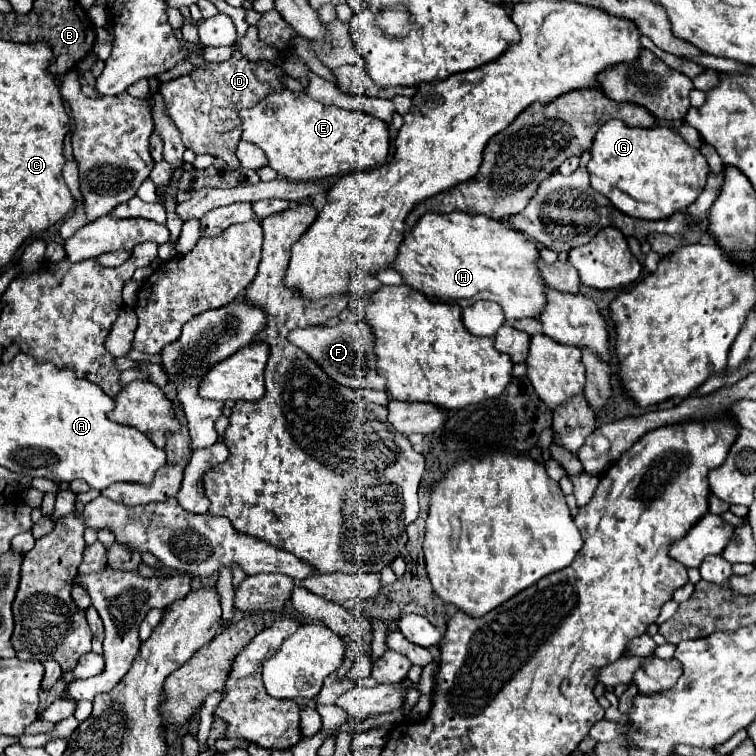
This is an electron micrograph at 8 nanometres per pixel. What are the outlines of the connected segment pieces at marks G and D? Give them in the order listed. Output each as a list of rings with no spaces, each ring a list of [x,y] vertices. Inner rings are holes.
[[[615,119],[607,121],[595,135],[587,169],[595,191],[603,193],[625,215],[649,221],[685,211],[699,197],[709,175],[707,159],[699,149],[685,143],[669,127],[639,129]]]
[[[233,55],[223,63],[197,65],[189,75],[165,81],[159,85],[159,93],[165,101],[165,111],[181,133],[181,141],[193,153],[209,153],[227,161],[231,167],[239,167],[235,157],[237,143],[241,139],[241,121],[237,111],[255,105],[269,93],[281,91],[283,71],[267,61],[249,61],[241,55]]]

